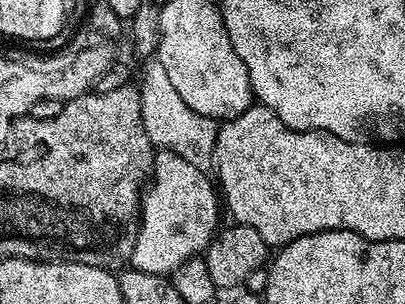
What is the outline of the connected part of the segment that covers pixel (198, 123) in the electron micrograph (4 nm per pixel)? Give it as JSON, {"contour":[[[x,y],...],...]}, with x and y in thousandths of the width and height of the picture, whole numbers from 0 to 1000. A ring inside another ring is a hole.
{"contour":[[[365,201],[346,234],[346,342],[351,345],[351,411],[360,424],[360,451],[370,451],[378,487],[425,497],[452,523],[481,526],[484,510],[521,513],[533,493],[536,395],[509,385],[499,372],[479,372],[449,319],[440,319],[440,293],[430,293],[410,227],[390,201]]]}

